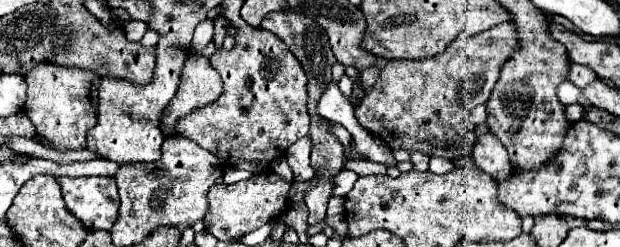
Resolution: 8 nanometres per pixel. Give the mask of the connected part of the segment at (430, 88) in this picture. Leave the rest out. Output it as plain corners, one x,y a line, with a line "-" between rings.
503,22
475,36
467,36
465,32
461,32
447,46
447,50
435,58
389,60
381,70
377,84
371,88
369,94
365,94
365,98
355,108
355,116
363,128
367,128
373,136
381,138
391,150
419,150
427,156
441,156
449,160
471,154
475,134
473,126
463,126
463,120
467,118
471,108
485,104
489,100
489,94
495,82
499,80
499,72
507,56
511,56
515,48
519,48
519,40
515,40
515,28
511,28
511,22

